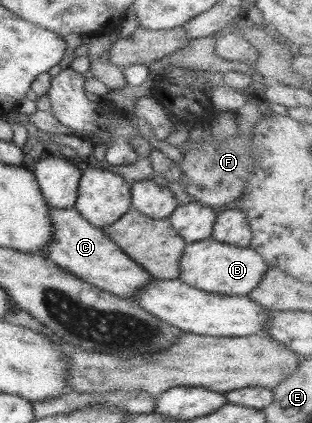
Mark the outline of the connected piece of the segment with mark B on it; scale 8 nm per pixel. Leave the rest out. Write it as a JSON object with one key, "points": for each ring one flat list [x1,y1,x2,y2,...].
{"points":[[213,237,187,243,179,263,181,263,179,278,189,286,208,293,229,296,247,295,261,282,268,269,265,259,252,247,231,246,218,242]]}

